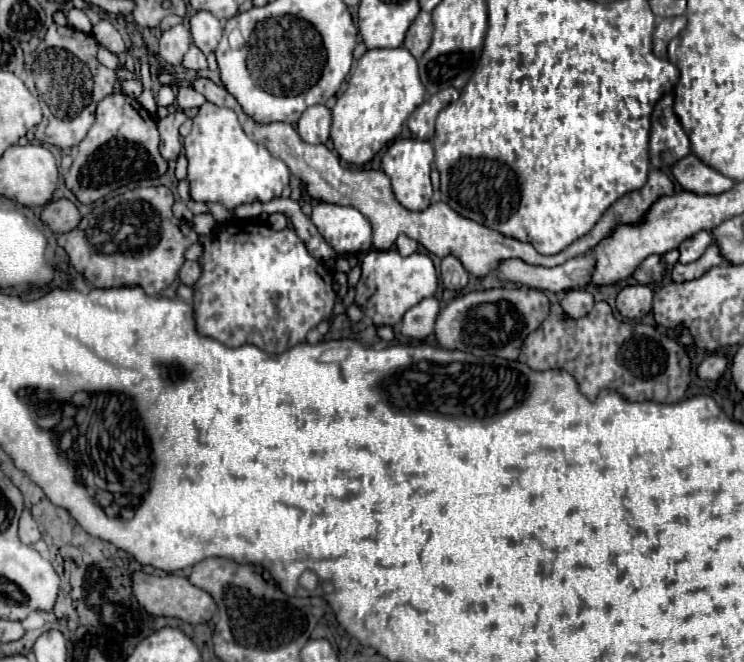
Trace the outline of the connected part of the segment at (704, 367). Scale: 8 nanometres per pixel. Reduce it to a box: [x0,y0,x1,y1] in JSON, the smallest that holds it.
[698,353,728,379]

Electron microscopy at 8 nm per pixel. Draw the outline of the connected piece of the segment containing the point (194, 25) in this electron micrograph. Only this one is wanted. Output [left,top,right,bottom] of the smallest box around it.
[190,11,222,53]

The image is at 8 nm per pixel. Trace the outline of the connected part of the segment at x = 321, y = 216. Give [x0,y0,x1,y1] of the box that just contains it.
[310,203,372,253]

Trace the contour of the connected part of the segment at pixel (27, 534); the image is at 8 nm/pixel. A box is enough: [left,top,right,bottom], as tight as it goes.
[18,509,40,545]

